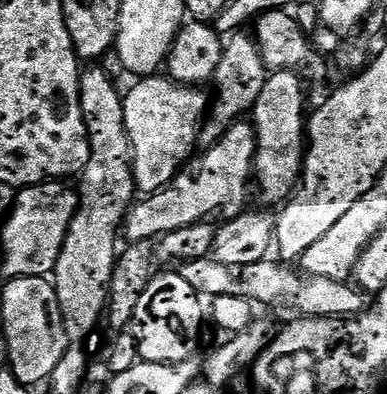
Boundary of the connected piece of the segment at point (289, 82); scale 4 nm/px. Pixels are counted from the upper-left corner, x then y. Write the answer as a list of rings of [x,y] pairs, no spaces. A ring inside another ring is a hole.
[[[294,71],[269,74],[258,101],[252,106],[250,122],[256,129],[254,187],[260,190],[261,204],[283,204],[297,190],[306,154],[306,111],[301,76]],[[301,83],[301,84],[300,84]]]

